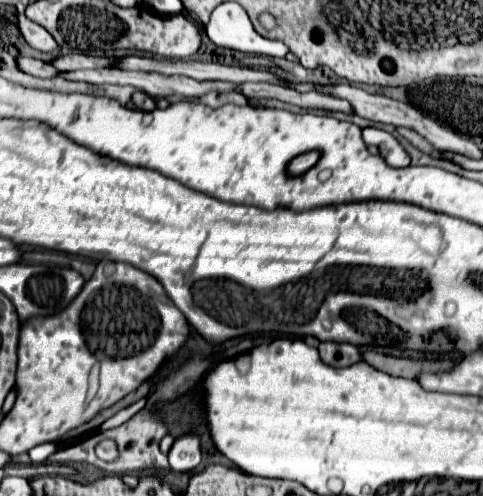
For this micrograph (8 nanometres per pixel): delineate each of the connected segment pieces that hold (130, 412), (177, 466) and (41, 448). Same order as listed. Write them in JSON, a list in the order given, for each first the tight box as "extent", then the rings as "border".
[{"extent":[100,398,147,431],"border":[[[139,398],[135,403],[123,408],[111,418],[106,420],[100,427],[100,431],[116,428],[132,418],[137,412],[141,412],[147,406],[147,398]]]},{"extent":[169,436,201,474],"border":[[[183,436],[177,438],[171,452],[169,452],[171,470],[177,474],[185,474],[195,470],[201,464],[201,450],[197,436]]]},{"extent":[28,442,56,464],"border":[[[47,442],[31,448],[28,454],[32,463],[41,464],[44,463],[49,458],[49,456],[51,456],[51,454],[56,451],[56,444],[54,442]]]}]

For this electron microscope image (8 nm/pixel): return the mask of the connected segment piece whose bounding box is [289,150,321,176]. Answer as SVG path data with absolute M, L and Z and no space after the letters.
M317 150L297 156L297 158L289 164L289 174L291 174L291 176L299 176L299 174L307 172L311 166L315 166L315 164L317 164L317 160L319 160L319 158L321 158L321 156L319 156L319 152L317 152Z

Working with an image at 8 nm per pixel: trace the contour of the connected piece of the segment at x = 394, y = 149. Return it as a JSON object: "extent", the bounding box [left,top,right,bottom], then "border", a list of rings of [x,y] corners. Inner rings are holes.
{"extent":[363,128,411,168],"border":[[[363,128],[363,140],[367,146],[377,146],[389,166],[393,166],[393,168],[411,166],[409,154],[403,150],[403,146],[389,132],[379,130],[379,128]]]}

